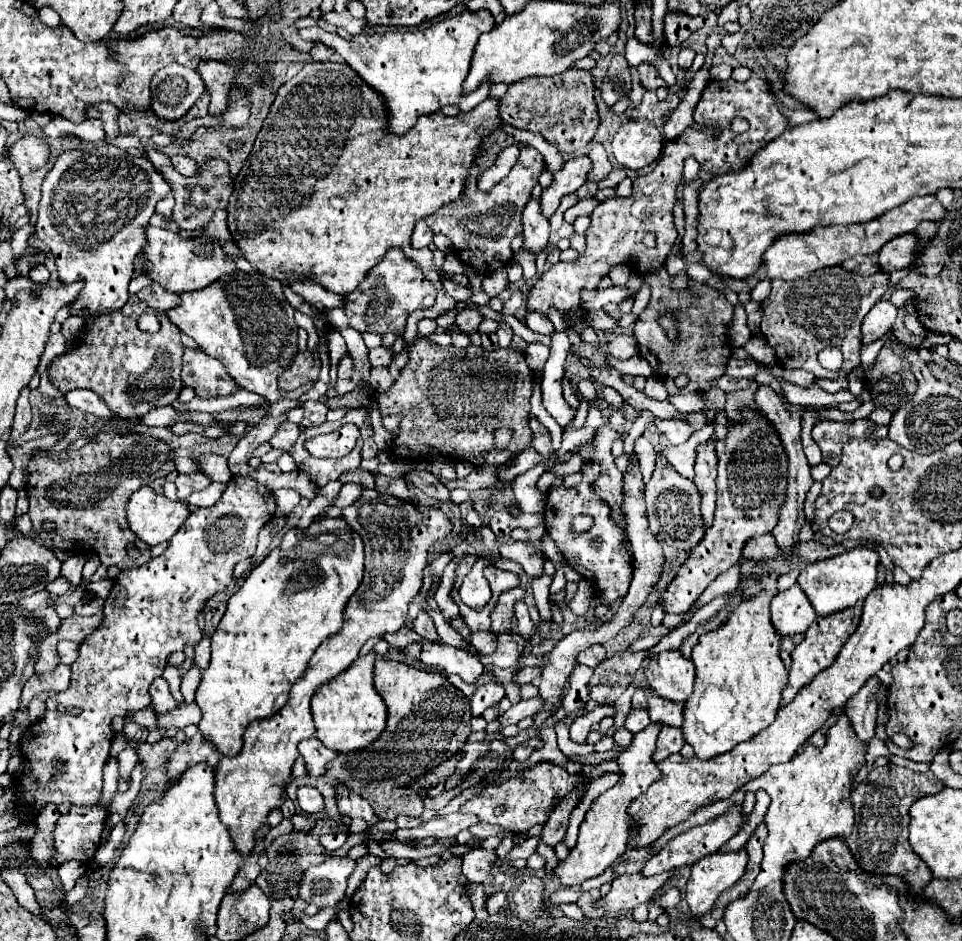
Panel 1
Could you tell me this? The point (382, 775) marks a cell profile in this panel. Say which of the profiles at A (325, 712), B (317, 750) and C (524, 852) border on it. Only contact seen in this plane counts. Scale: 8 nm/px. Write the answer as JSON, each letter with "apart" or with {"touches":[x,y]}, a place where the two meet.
{"A":{"touches":[386,718]},"B":{"touches":[324,770]},"C":"apart"}

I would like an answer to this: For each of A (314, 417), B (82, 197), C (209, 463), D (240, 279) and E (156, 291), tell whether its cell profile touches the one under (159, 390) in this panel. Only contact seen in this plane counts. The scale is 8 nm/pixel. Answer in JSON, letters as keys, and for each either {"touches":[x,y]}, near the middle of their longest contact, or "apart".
{"A":"apart","B":{"touches":[110,310]},"C":"apart","D":{"touches":[173,323]},"E":{"touches":[148,305]}}

